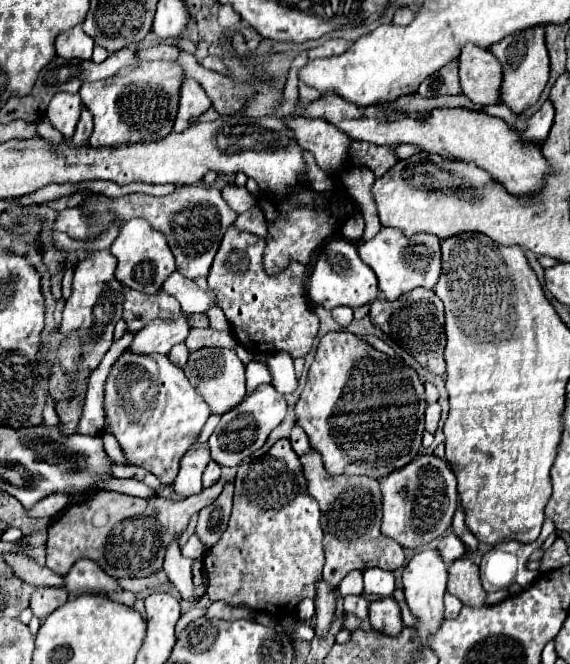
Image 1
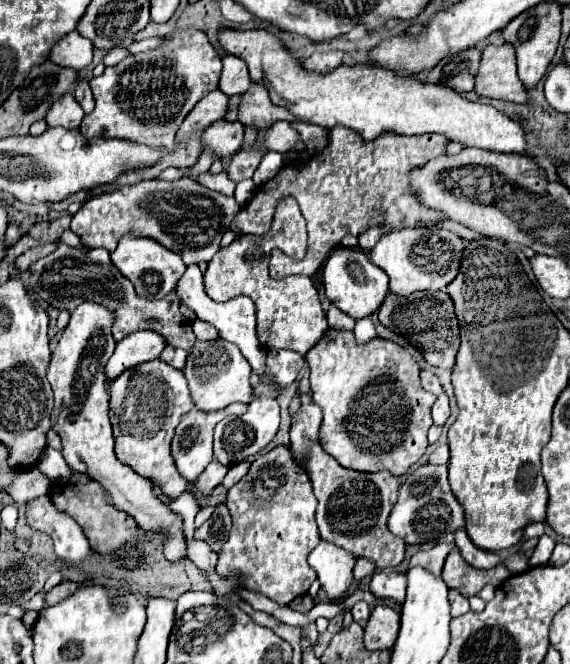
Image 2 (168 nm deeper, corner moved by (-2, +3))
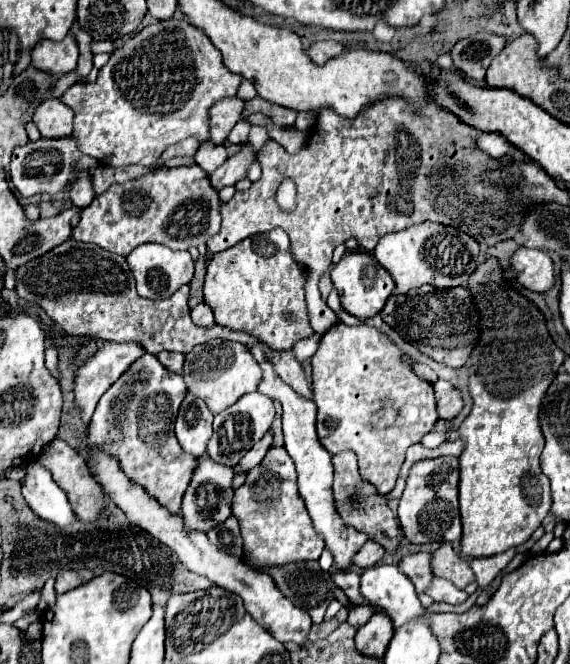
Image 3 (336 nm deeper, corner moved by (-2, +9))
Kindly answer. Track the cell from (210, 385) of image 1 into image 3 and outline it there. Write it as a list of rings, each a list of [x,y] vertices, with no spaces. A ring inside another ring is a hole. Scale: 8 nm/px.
[[[215,338],[205,344],[199,344],[197,348],[193,348],[193,352],[185,354],[183,378],[187,390],[193,392],[197,398],[205,400],[207,408],[217,414],[235,404],[241,396],[257,390],[257,384],[261,380],[261,368],[243,344]]]

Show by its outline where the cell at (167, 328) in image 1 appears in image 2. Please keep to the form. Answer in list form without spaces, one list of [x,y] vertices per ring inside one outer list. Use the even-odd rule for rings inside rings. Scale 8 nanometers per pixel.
[[[151,330],[123,338],[121,342],[117,342],[113,356],[105,364],[105,380],[115,380],[121,372],[137,364],[159,358],[163,348],[165,348],[165,340],[159,334],[153,334]]]

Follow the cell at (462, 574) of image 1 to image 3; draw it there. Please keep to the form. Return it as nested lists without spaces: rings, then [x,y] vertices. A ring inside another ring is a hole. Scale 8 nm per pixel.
[[[443,542],[439,550],[433,552],[433,560],[431,560],[431,566],[433,566],[433,572],[435,576],[439,578],[447,578],[451,580],[457,588],[465,590],[467,584],[475,582],[475,574],[469,566],[469,562],[465,562],[459,554],[459,542],[455,544],[449,544],[449,542]]]

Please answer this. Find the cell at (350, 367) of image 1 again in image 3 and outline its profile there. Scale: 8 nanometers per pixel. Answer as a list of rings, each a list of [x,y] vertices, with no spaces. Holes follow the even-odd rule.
[[[333,324],[323,334],[311,366],[321,444],[327,452],[353,450],[361,476],[375,484],[381,494],[389,494],[405,462],[405,450],[421,442],[439,418],[433,386],[413,372],[403,352],[387,334],[367,324]]]

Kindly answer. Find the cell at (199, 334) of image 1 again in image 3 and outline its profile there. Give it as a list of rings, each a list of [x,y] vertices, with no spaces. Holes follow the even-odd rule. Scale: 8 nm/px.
[[[197,304],[193,310],[191,310],[191,318],[197,326],[213,326],[215,324],[215,318],[213,318],[213,310],[207,306],[207,304]]]

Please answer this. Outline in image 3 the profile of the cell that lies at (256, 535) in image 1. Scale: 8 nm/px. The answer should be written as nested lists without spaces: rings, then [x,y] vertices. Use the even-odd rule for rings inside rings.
[[[269,448],[261,464],[247,472],[245,484],[235,490],[231,512],[241,528],[243,562],[259,572],[283,568],[291,562],[319,560],[325,548],[297,492],[297,472],[285,448]]]

